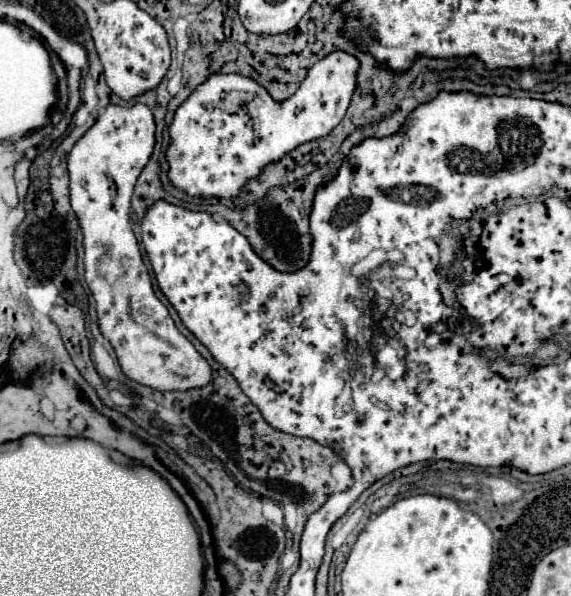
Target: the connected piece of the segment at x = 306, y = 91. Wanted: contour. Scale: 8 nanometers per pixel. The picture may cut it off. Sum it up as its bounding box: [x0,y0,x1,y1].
[165,51,359,197]

